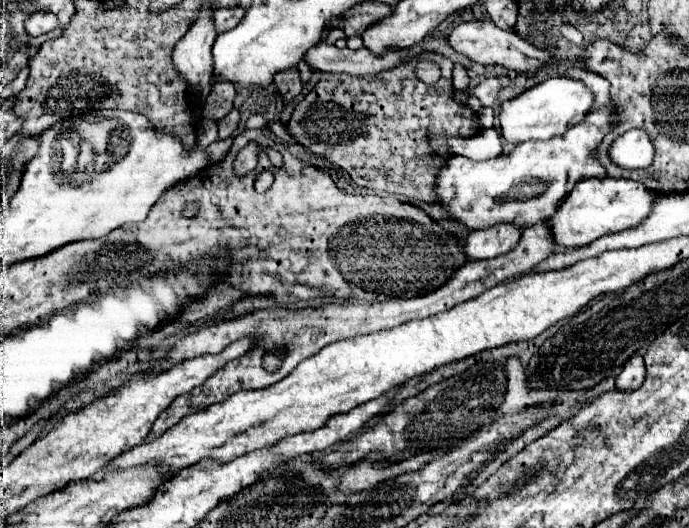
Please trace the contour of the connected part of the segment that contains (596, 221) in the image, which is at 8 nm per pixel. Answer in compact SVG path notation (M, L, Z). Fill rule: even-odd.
M586 178L578 180L572 188L570 196L560 204L558 212L548 220L550 228L554 228L554 240L564 248L586 246L600 236L622 232L638 226L652 210L654 192L644 188L640 182L626 178Z

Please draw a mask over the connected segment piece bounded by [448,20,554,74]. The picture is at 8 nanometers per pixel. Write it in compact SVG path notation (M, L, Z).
M472 20L472 22L464 22L464 24L456 26L452 30L448 42L456 52L464 54L466 58L470 58L476 64L504 66L504 68L514 70L518 74L534 74L554 60L550 52L534 48L530 42L520 38L514 30L502 30L490 20Z

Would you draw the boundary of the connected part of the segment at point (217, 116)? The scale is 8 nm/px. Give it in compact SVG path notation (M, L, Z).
M212 82L212 92L204 106L204 118L218 122L234 108L234 84L230 82Z

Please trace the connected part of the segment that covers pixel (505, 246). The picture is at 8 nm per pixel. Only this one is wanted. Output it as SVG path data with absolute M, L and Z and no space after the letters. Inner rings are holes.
M496 224L488 230L474 230L466 236L466 260L484 260L510 252L518 244L522 228L514 224Z

